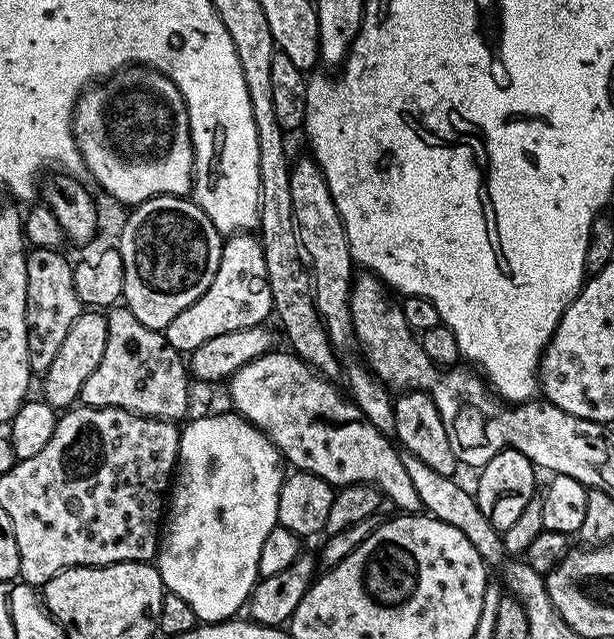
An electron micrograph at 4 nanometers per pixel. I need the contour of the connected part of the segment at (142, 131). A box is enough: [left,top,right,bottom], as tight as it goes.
[72,67,196,203]

